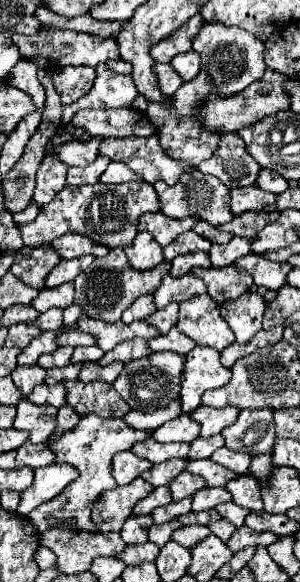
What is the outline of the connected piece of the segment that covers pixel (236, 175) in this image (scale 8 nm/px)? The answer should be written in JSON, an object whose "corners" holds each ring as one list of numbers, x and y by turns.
{"corners":[[221,133,217,151,209,161,199,165,199,171,219,177,229,189,255,185,259,175,259,165,247,153,243,139,237,133]]}

